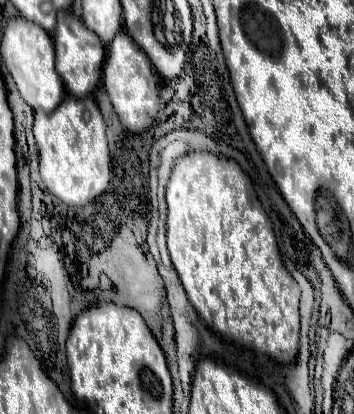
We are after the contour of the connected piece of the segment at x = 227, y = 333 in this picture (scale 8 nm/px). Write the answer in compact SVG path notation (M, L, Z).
M191 151L177 159L167 183L167 245L191 305L213 331L281 363L291 363L297 357L299 287L283 265L273 223L237 161L217 157L211 151Z

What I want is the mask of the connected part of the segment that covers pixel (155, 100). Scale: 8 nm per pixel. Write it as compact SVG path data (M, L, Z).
M127 31L117 33L109 45L107 61L103 67L103 83L125 129L141 133L155 121L159 111L159 91L157 91L159 75L153 73L151 61L147 59L147 55L143 55L143 49L135 45Z

